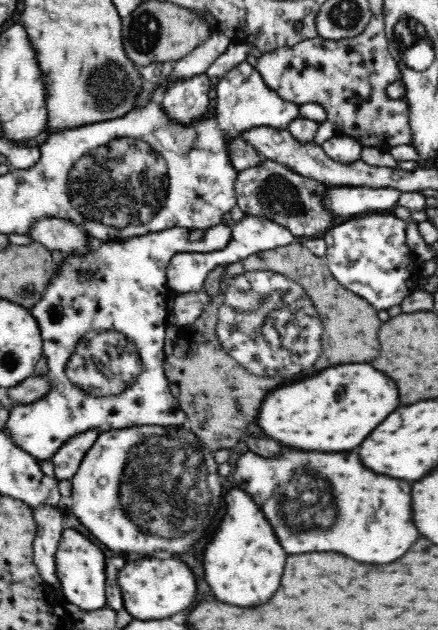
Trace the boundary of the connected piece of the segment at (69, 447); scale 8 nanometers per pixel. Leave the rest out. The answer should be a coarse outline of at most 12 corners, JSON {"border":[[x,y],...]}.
{"border":[[86,429],[53,453],[57,480],[71,480],[100,433]]}

